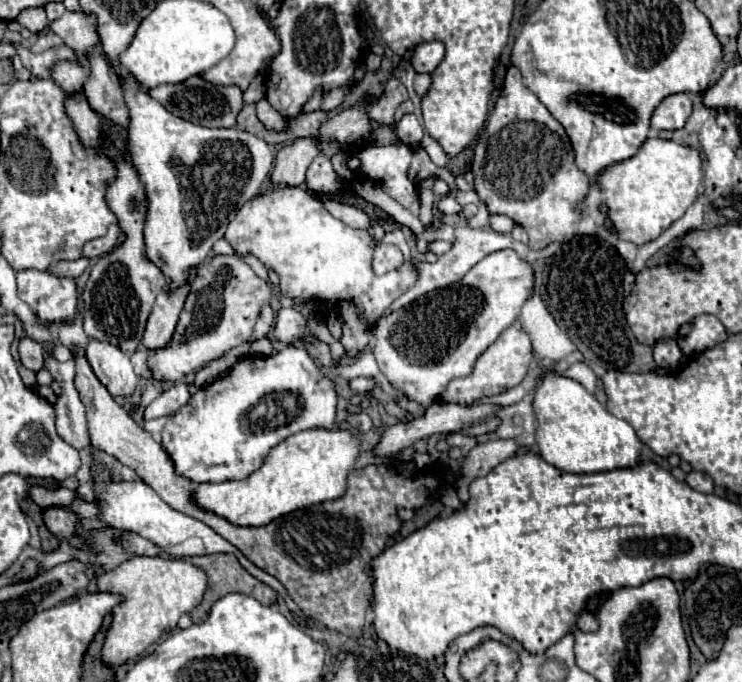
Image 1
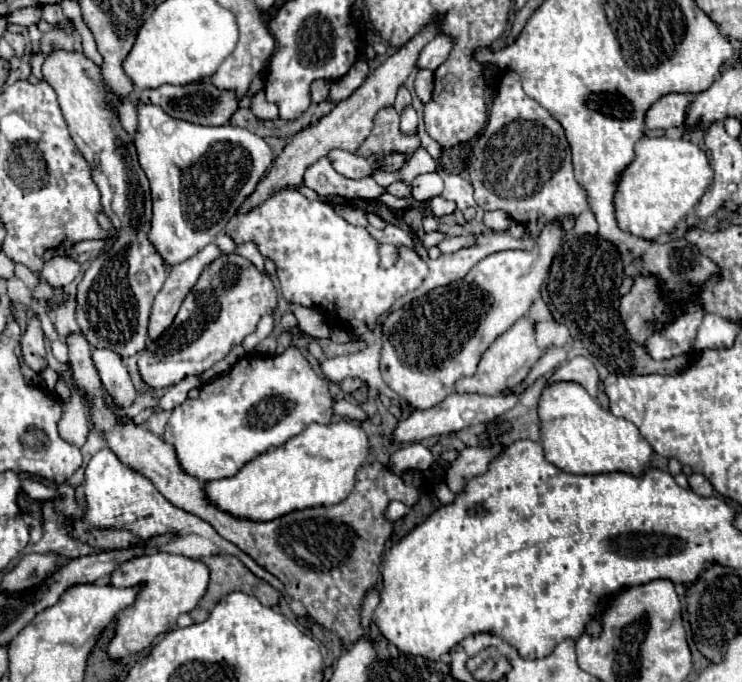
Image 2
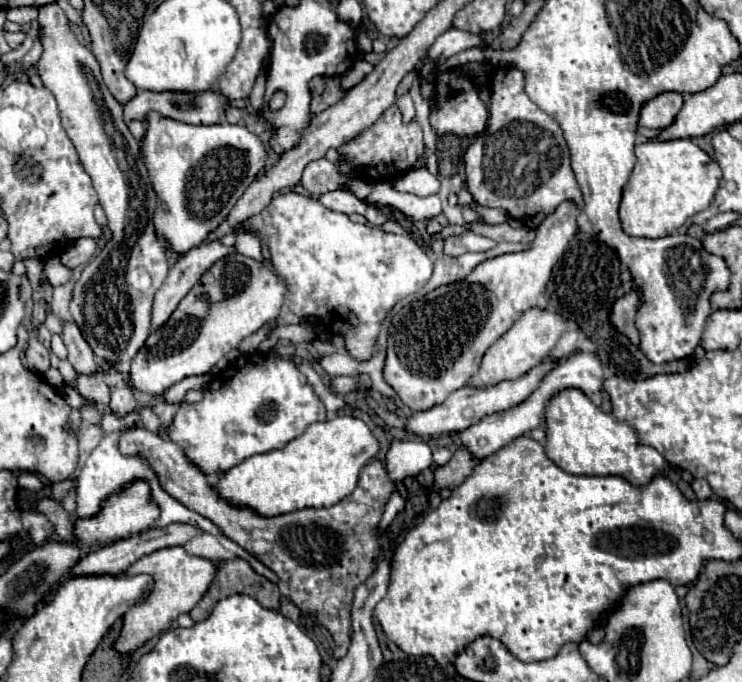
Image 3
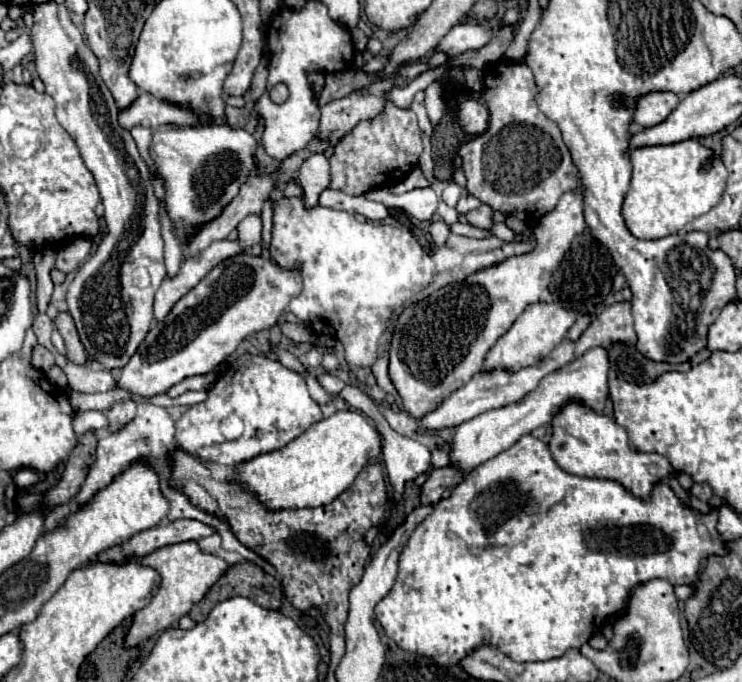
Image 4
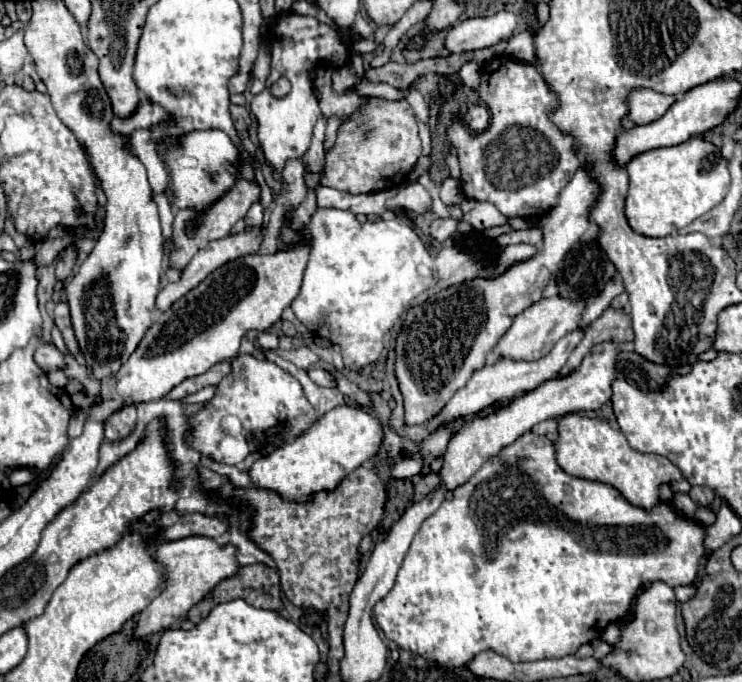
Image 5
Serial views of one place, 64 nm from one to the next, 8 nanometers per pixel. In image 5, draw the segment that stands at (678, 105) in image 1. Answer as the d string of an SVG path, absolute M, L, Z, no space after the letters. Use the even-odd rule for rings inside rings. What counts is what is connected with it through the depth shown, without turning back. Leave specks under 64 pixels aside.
M634 88L626 96L628 118L634 124L650 124L666 114L666 110L676 102L676 96L666 96L650 88Z

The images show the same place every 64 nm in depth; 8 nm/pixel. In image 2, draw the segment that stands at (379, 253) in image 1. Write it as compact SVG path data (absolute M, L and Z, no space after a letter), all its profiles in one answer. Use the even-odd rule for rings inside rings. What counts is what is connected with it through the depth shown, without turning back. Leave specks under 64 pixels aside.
M384 244L380 248L380 266L382 268L390 268L398 258L398 250L392 244Z

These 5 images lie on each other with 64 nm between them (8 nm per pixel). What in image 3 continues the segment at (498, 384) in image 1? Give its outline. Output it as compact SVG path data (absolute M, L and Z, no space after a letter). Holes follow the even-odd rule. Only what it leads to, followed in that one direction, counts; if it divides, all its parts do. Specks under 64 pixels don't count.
M542 308L526 310L516 320L516 324L488 348L488 352L482 358L478 374L472 376L468 380L468 384L474 388L486 388L486 386L498 384L500 380L516 380L516 378L524 376L530 368L540 364L550 354L550 350L556 346L558 338L566 330L566 324L568 322L566 322L566 318L562 318L562 314L554 314L546 308L544 310Z

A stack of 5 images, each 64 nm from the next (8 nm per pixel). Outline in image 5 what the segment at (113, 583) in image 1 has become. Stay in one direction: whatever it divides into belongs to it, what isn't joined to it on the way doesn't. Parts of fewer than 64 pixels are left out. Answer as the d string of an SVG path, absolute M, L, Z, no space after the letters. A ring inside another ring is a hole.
M188 536L172 542L162 542L156 546L156 558L166 566L168 578L166 588L160 596L156 596L146 610L140 612L138 626L134 630L136 638L146 638L148 634L166 630L174 626L178 620L186 618L188 610L198 604L218 582L238 574L240 564L236 560L238 548L232 544L218 544L214 538L206 536Z

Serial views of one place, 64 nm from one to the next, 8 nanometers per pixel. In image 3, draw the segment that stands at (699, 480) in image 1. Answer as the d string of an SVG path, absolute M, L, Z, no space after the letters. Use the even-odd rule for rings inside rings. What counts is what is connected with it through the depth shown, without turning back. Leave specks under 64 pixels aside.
M702 478L694 480L690 486L692 486L692 490L694 490L694 494L696 494L698 500L708 500L708 498L712 496L712 488L710 488L710 484L708 484L706 480L702 480Z

